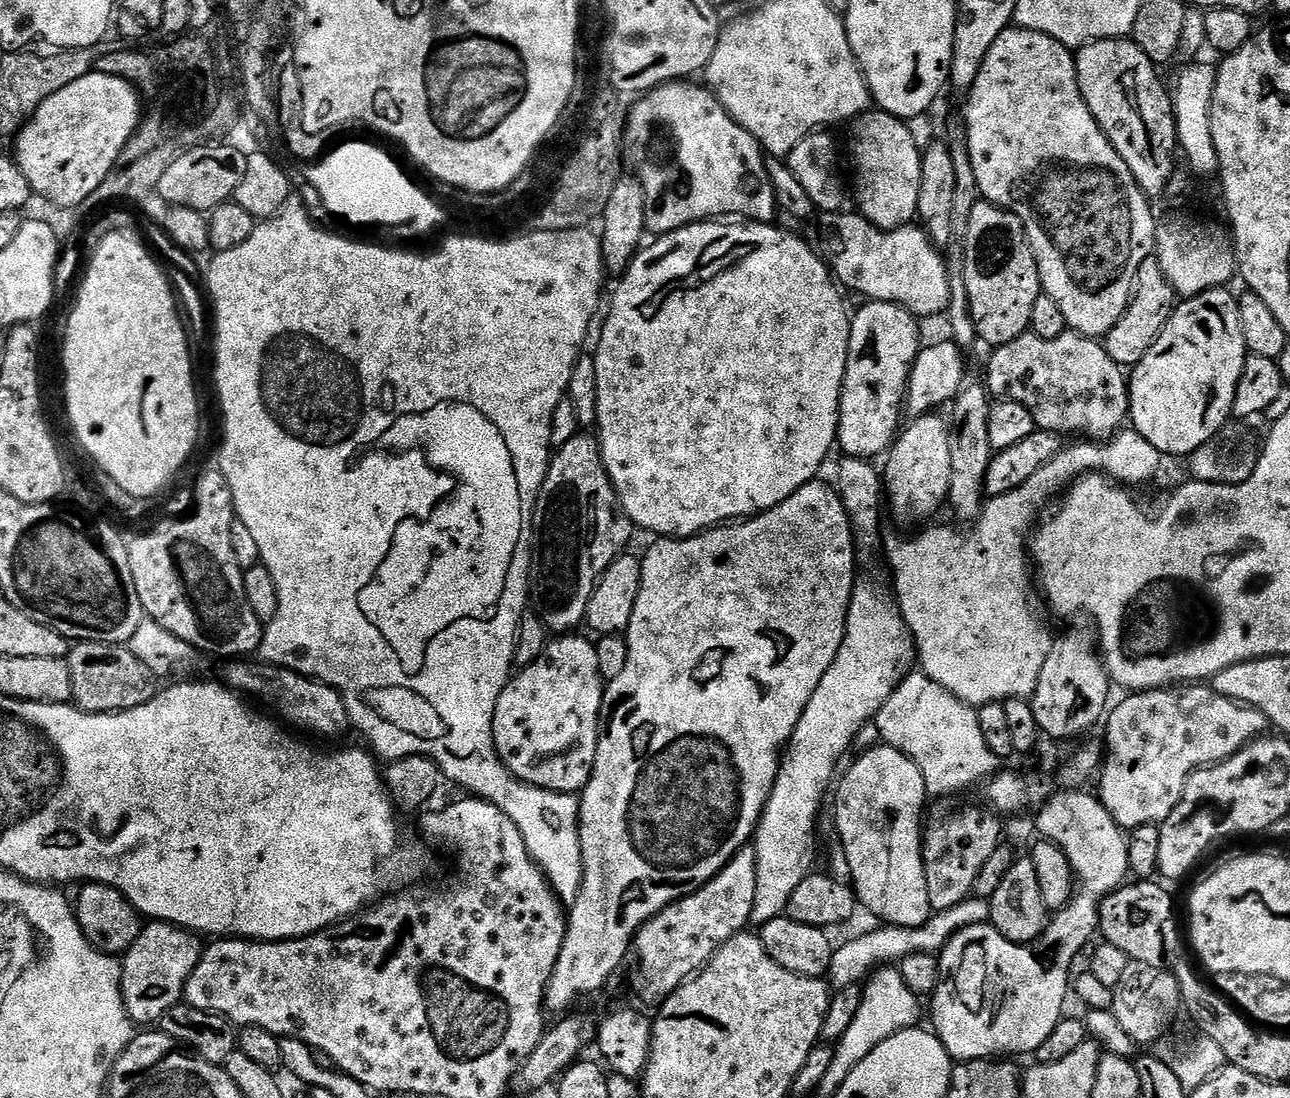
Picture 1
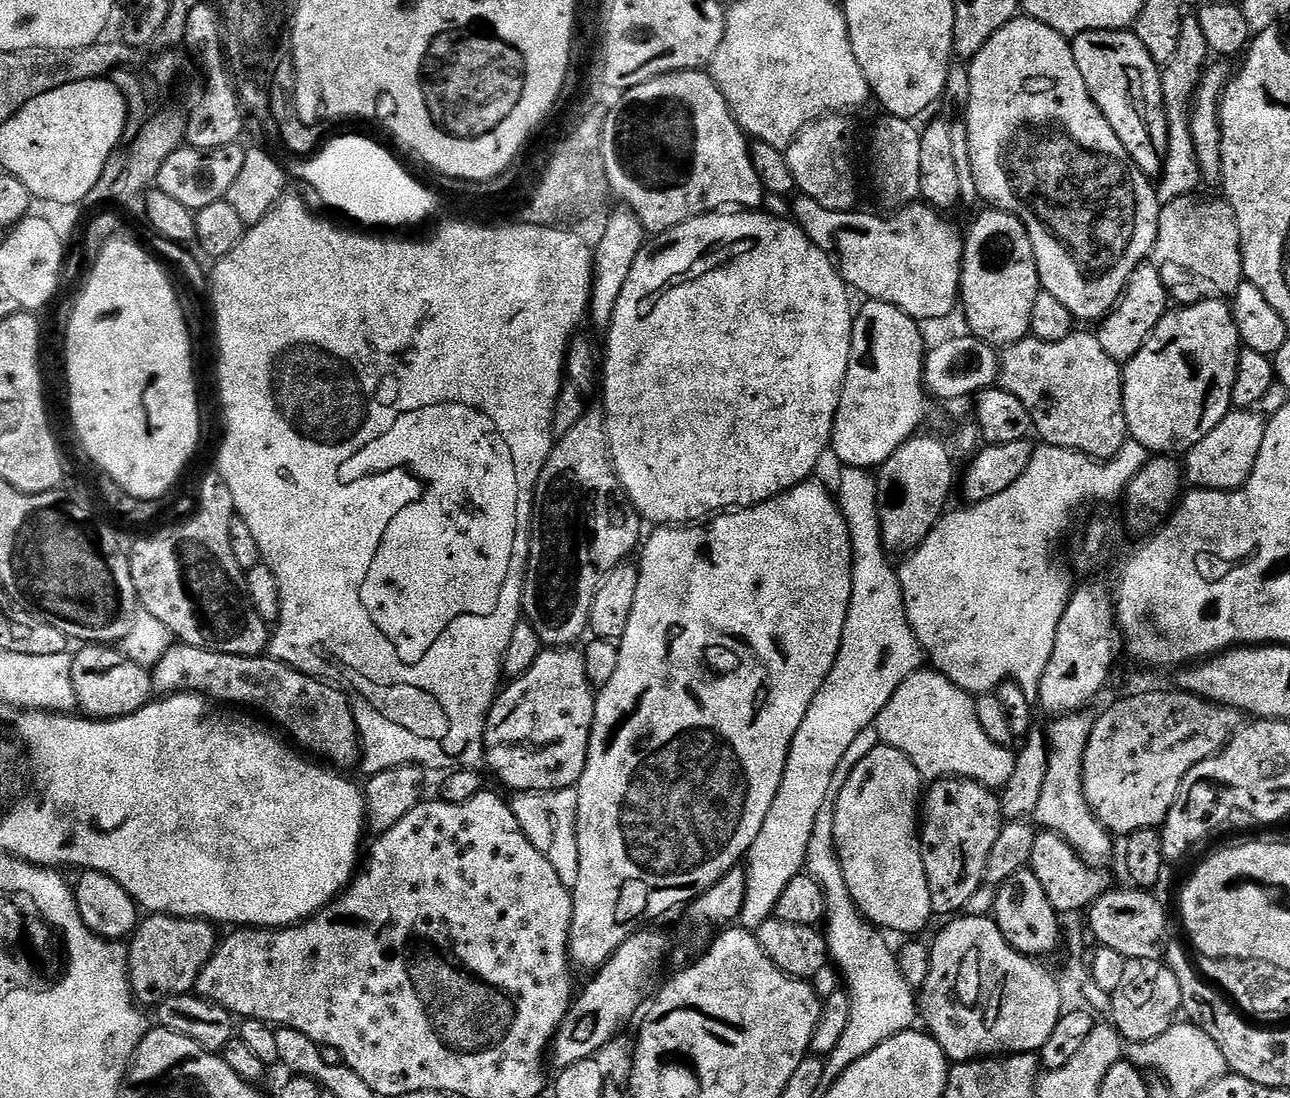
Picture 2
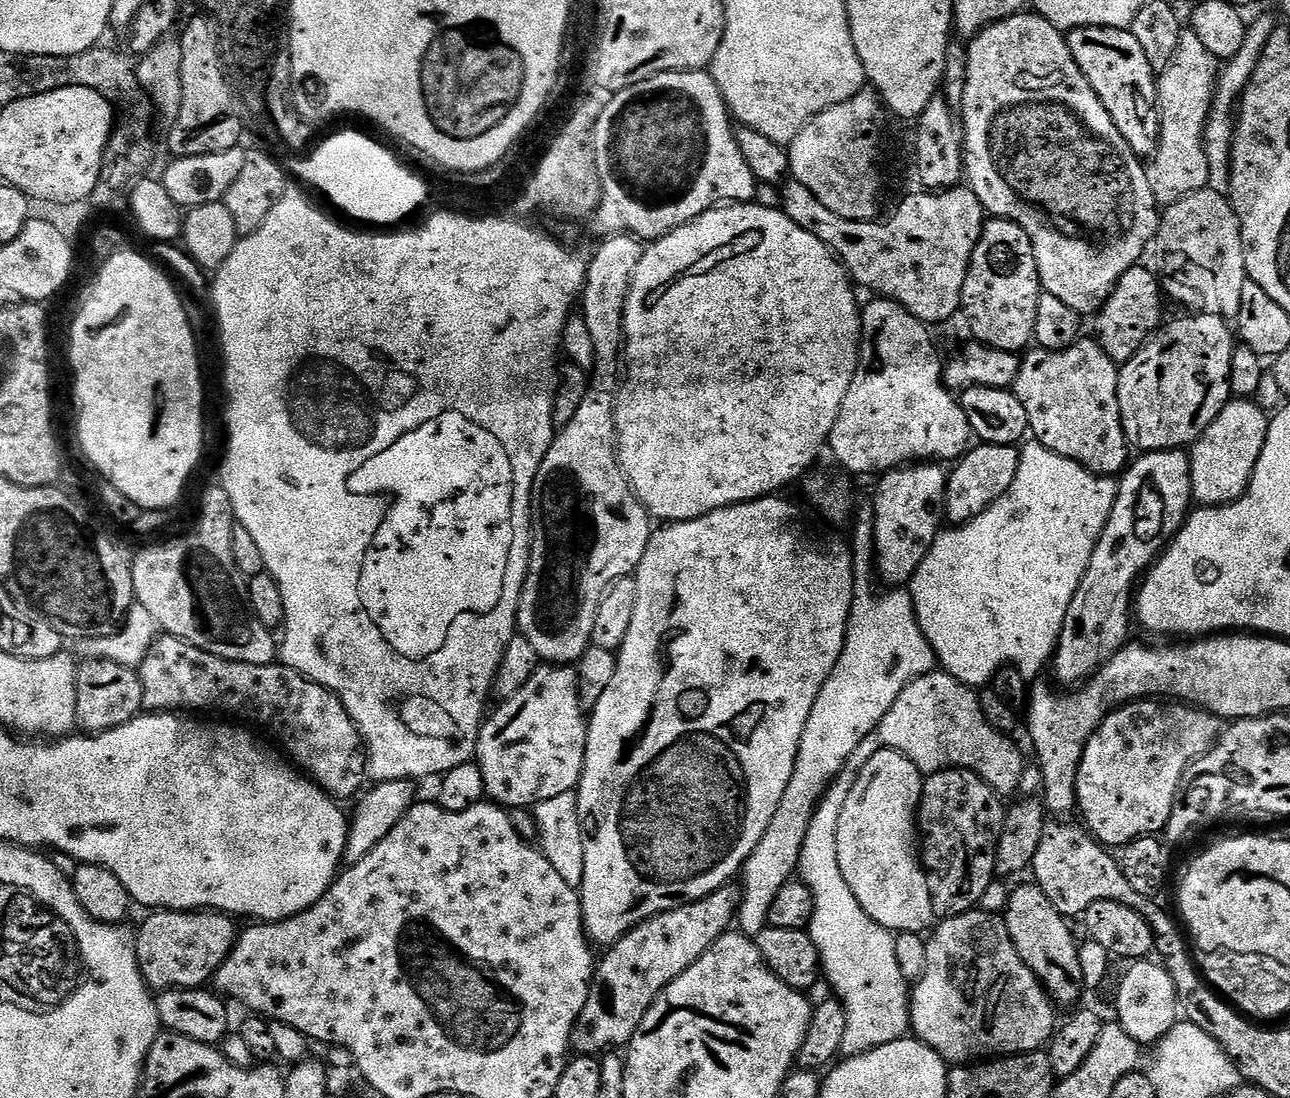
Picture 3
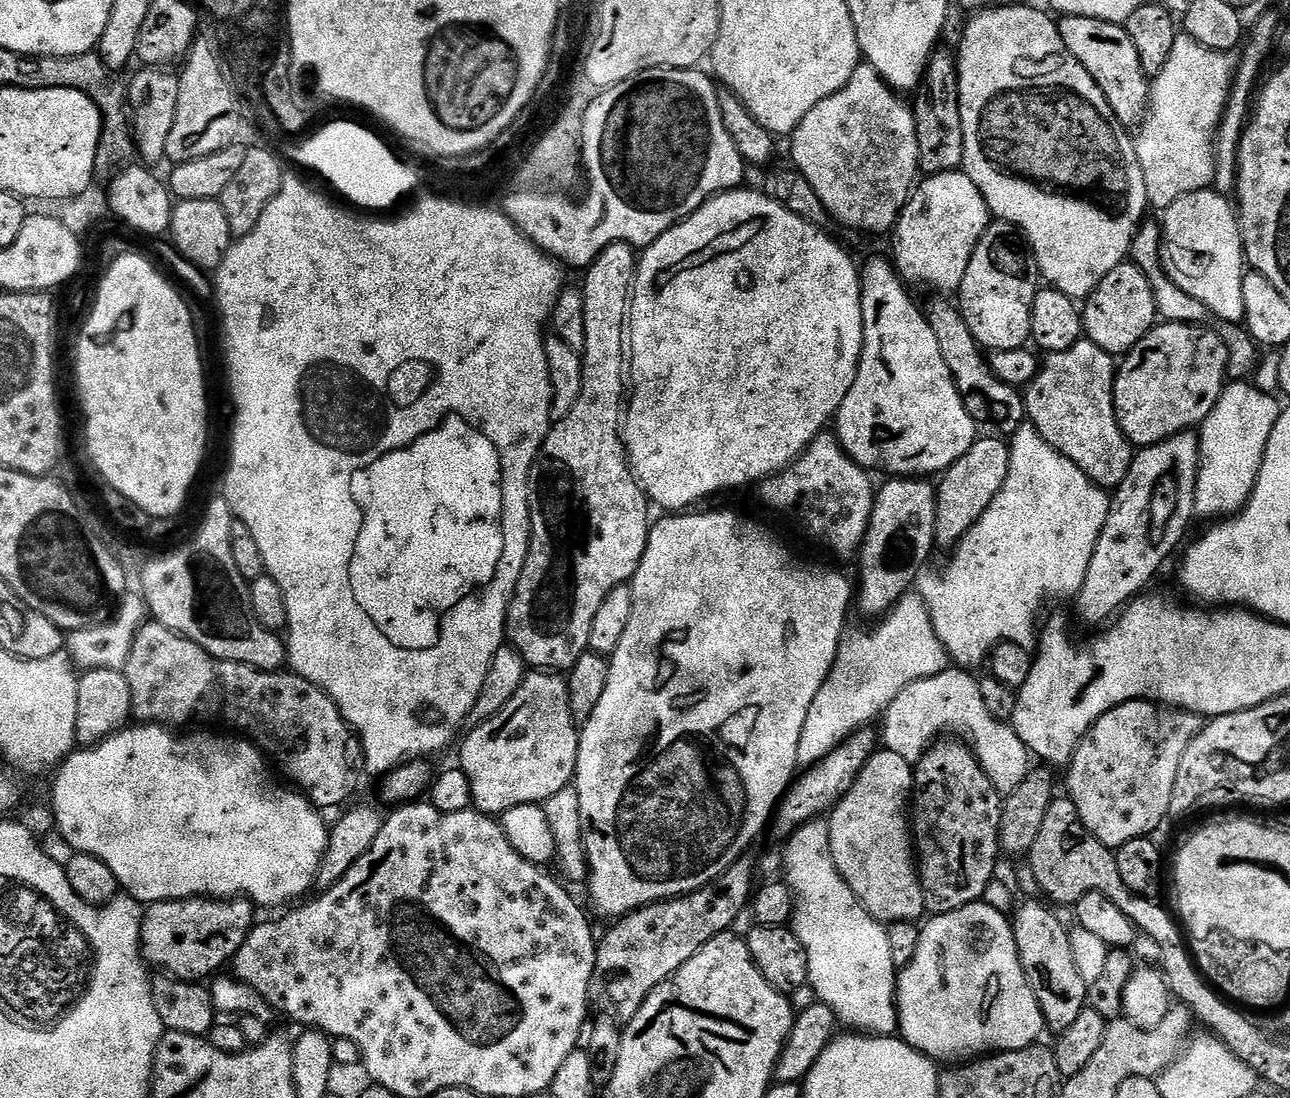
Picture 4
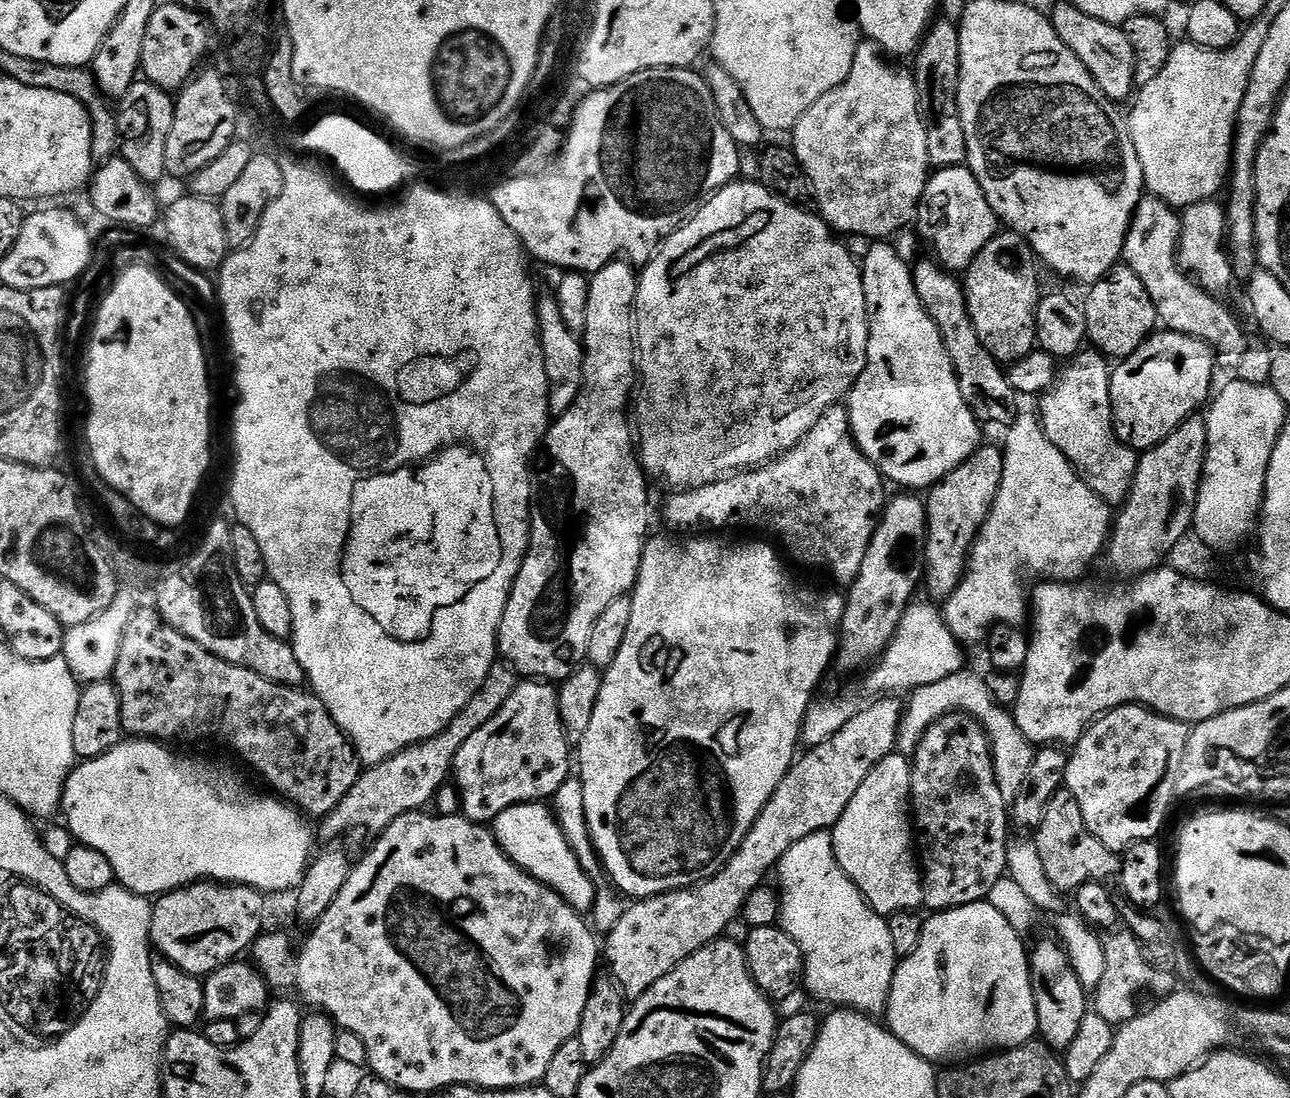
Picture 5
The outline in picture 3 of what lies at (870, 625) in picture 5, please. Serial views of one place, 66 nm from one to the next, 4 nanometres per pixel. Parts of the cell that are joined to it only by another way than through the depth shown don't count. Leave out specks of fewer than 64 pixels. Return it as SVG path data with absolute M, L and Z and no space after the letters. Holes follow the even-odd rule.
M912 462L907 466L892 469L879 477L880 485L876 488L876 497L870 500L872 506L872 533L876 543L875 571L879 579L885 580L888 586L904 586L911 581L918 570L922 558L930 550L942 531L942 523L946 513L944 510L944 495L948 489L948 472L936 462Z

